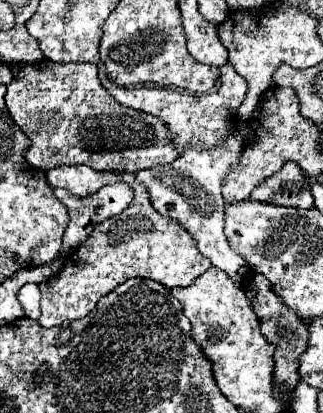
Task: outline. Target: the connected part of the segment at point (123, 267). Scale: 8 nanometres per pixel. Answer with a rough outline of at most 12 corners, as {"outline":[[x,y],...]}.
{"outline":[[48,170],[78,198],[126,182],[42,292],[42,326],[84,318],[136,276],[190,286],[212,266],[130,172]]}

